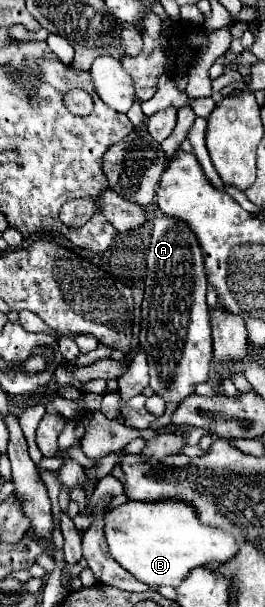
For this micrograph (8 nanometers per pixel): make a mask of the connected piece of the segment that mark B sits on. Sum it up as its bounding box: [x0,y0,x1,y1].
[104,500,236,588]

